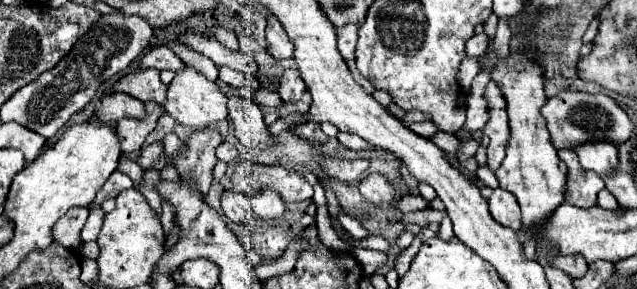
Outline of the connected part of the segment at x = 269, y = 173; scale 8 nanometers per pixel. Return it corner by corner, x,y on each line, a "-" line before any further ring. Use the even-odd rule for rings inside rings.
240,162
232,176
232,190
252,196
256,190
262,190
262,188
272,188
280,192
286,204
312,200
312,194
314,194
310,182
300,172
288,170
282,166
262,166
252,162

